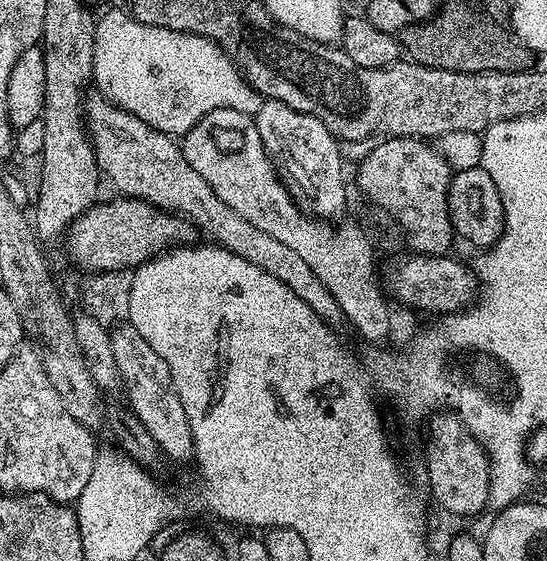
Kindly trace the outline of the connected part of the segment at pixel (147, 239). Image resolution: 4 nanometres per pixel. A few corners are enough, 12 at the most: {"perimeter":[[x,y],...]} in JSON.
{"perimeter":[[116,197],[65,235],[85,273],[136,269],[194,242],[180,213]]}

